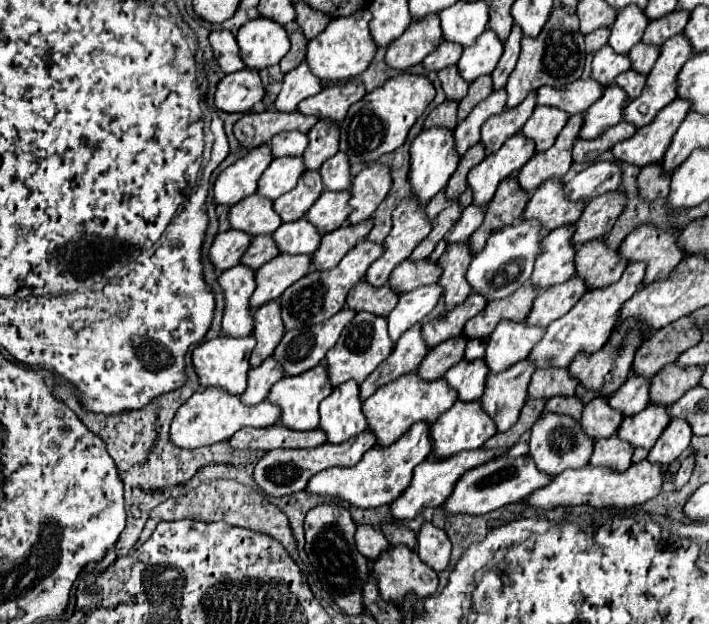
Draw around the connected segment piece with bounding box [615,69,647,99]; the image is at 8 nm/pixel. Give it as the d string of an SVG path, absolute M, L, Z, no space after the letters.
M629 69L629 71L621 73L621 75L617 75L617 81L615 83L627 91L629 99L635 99L637 95L641 95L641 91L645 87L645 79L647 79L645 75Z

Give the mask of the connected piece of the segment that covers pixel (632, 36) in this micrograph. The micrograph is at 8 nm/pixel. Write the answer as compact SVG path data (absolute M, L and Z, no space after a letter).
M625 7L625 11L619 11L615 23L611 25L609 45L617 53L627 53L635 43L641 41L647 23L649 19L641 7Z

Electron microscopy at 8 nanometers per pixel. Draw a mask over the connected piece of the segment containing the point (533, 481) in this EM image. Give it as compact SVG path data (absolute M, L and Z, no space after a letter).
M503 455L499 459L487 461L475 469L469 469L455 485L451 497L443 503L445 511L451 513L469 513L469 515L483 515L489 511L495 511L503 505L517 503L527 499L533 491L545 487L553 479L553 475L545 475L535 467L535 461L525 455L525 457L509 457Z

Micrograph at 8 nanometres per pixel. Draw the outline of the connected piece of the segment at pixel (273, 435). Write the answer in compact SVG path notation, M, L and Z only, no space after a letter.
M269 425L265 429L241 429L231 441L237 449L263 449L271 451L277 447L285 449L309 449L325 443L325 433L317 427L313 431L293 431L285 425Z

